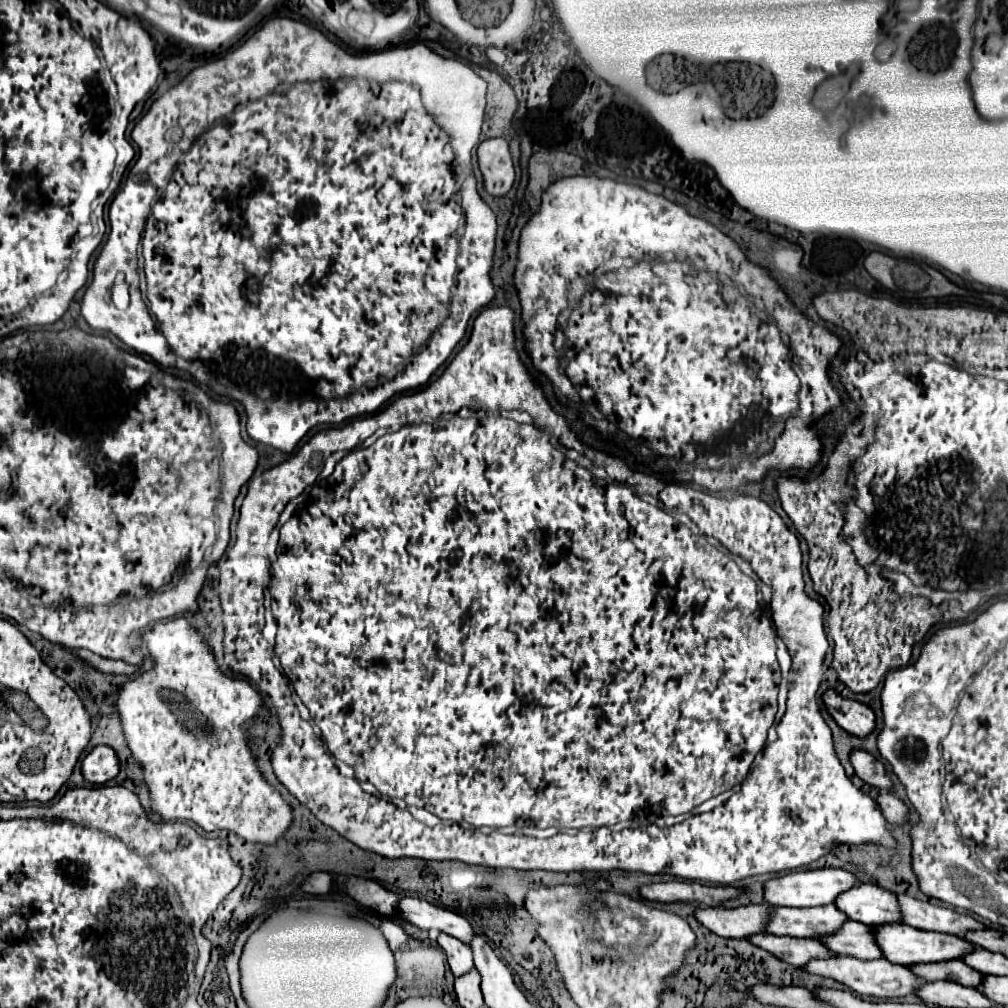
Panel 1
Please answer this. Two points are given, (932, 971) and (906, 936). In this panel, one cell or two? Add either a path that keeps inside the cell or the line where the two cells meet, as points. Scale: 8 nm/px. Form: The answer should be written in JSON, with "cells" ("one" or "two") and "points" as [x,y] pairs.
{"cells":"two","points":[[908,967],[910,967],[911,965],[918,965],[921,963],[945,962],[953,959],[961,959]]}

